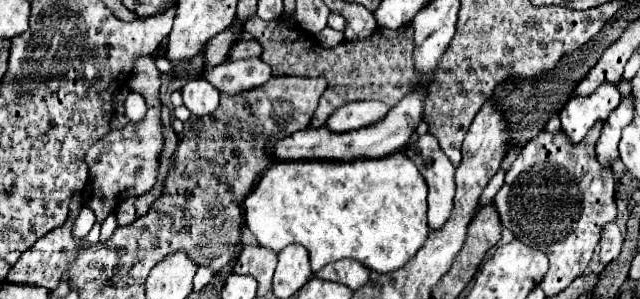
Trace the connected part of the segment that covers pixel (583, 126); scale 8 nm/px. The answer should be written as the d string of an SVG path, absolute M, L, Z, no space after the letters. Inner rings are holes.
M603 84L591 96L573 96L559 112L561 128L573 144L581 142L597 120L607 120L609 112L621 102L617 84Z

